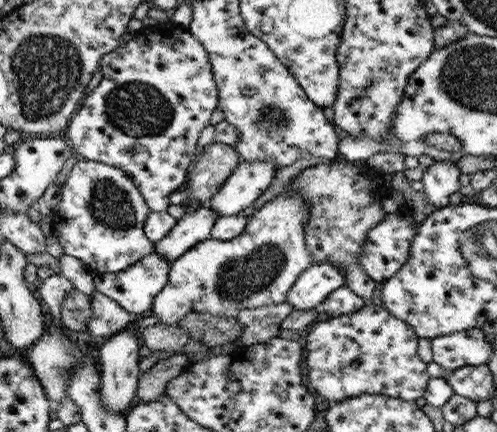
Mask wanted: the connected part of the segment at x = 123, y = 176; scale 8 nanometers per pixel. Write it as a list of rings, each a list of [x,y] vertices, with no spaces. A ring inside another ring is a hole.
[[[79,160],[73,165],[69,176],[61,189],[61,201],[54,213],[54,228],[65,255],[82,259],[91,272],[123,272],[132,267],[139,259],[156,251],[156,243],[150,241],[144,233],[144,224],[151,212],[151,207],[144,199],[136,182],[124,169],[113,165],[88,160]]]

